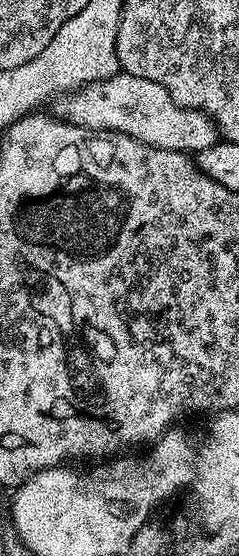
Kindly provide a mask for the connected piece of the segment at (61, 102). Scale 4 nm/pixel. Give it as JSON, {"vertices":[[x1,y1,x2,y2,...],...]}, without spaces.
{"vertices":[[122,71,97,83,84,85,74,93,65,93,54,98,54,116,73,125,98,129,101,133,129,135,149,147,165,151,177,151,194,155,217,144,215,122,201,111,186,109,177,103,153,79,141,79]]}

